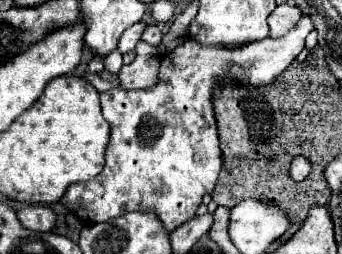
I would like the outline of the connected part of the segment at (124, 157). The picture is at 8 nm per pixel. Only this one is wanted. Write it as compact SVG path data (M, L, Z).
M302 17L300 25L296 25L288 35L280 39L262 39L256 43L248 43L242 49L210 49L200 47L196 41L186 39L182 41L172 53L166 53L160 59L158 83L152 89L140 91L124 91L124 89L110 89L100 93L102 113L104 119L110 123L110 141L106 147L106 165L102 169L104 179L92 179L84 183L84 191L80 191L80 183L70 185L68 193L60 199L60 203L70 209L78 219L84 223L98 223L120 217L122 213L130 211L154 211L164 229L174 231L188 219L196 215L202 197L216 187L218 173L222 167L222 153L218 147L218 131L214 119L214 91L222 87L238 87L238 85L252 85L264 87L270 81L276 81L286 67L298 57L304 49L306 35L314 29L310 17Z

